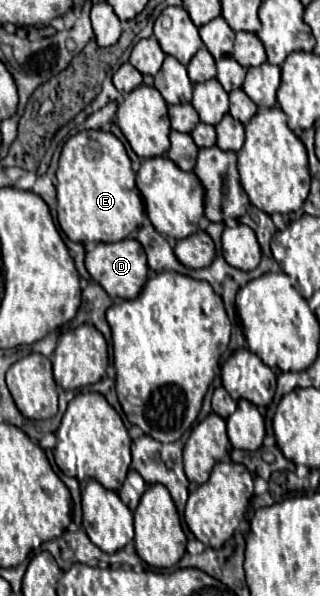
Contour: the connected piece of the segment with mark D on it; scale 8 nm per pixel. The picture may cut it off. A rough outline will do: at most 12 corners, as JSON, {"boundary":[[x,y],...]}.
{"boundary":[[135,238],[97,244],[85,266],[111,298],[135,298],[149,272]]}

